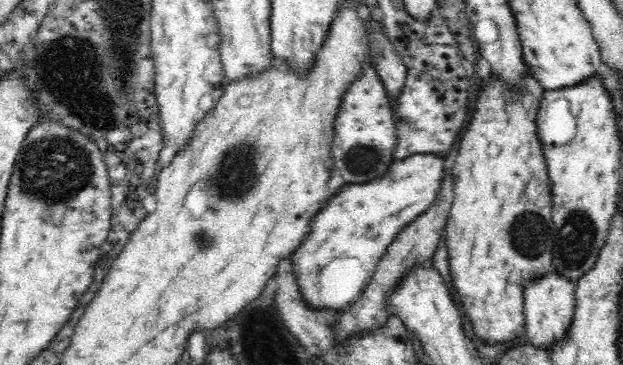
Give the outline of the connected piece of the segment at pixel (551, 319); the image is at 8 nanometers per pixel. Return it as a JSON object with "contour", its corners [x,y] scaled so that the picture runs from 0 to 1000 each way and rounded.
{"contour":[[[891,737],[843,778],[839,814],[844,915],[856,945],[880,953],[905,929],[921,866],[923,789],[925,773],[902,756]]]}

